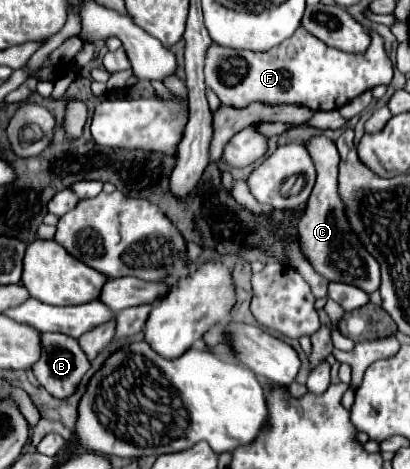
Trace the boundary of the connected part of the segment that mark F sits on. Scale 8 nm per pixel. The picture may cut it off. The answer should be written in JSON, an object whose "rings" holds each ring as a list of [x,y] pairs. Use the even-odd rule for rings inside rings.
{"rings":[[[299,27],[293,37],[265,53],[211,45],[205,59],[207,87],[223,105],[233,107],[247,107],[251,101],[261,101],[295,103],[309,107],[311,111],[331,111],[341,109],[345,103],[377,85],[389,85],[391,79],[393,65],[385,53],[383,39],[377,33],[371,33],[369,49],[359,55],[333,49]]]}

